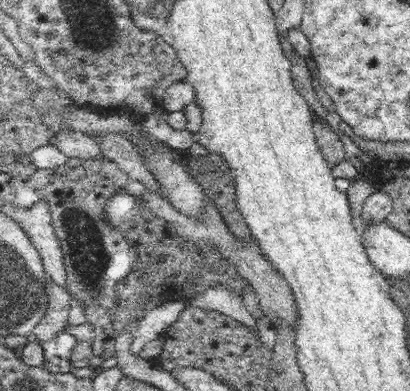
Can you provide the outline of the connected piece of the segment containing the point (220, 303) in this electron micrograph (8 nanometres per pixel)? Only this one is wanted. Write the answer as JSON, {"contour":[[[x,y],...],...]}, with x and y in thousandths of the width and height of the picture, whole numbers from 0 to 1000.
{"contour":[[[529,729],[510,734],[485,754],[478,765],[461,762],[451,767],[454,777],[485,785],[488,790],[517,790],[532,795],[585,826],[593,826],[610,847],[632,862],[629,834],[624,834],[624,816],[620,816],[610,798],[598,788],[593,762],[573,754],[556,739],[556,731]]]}

